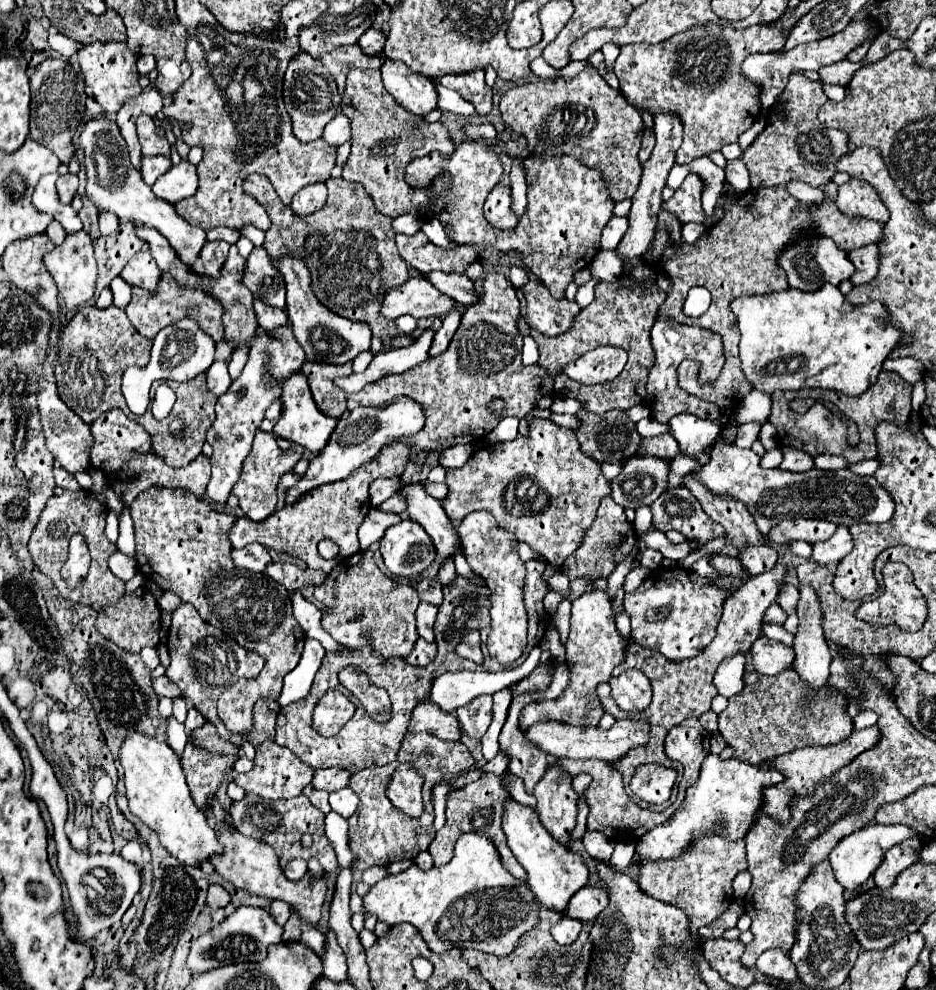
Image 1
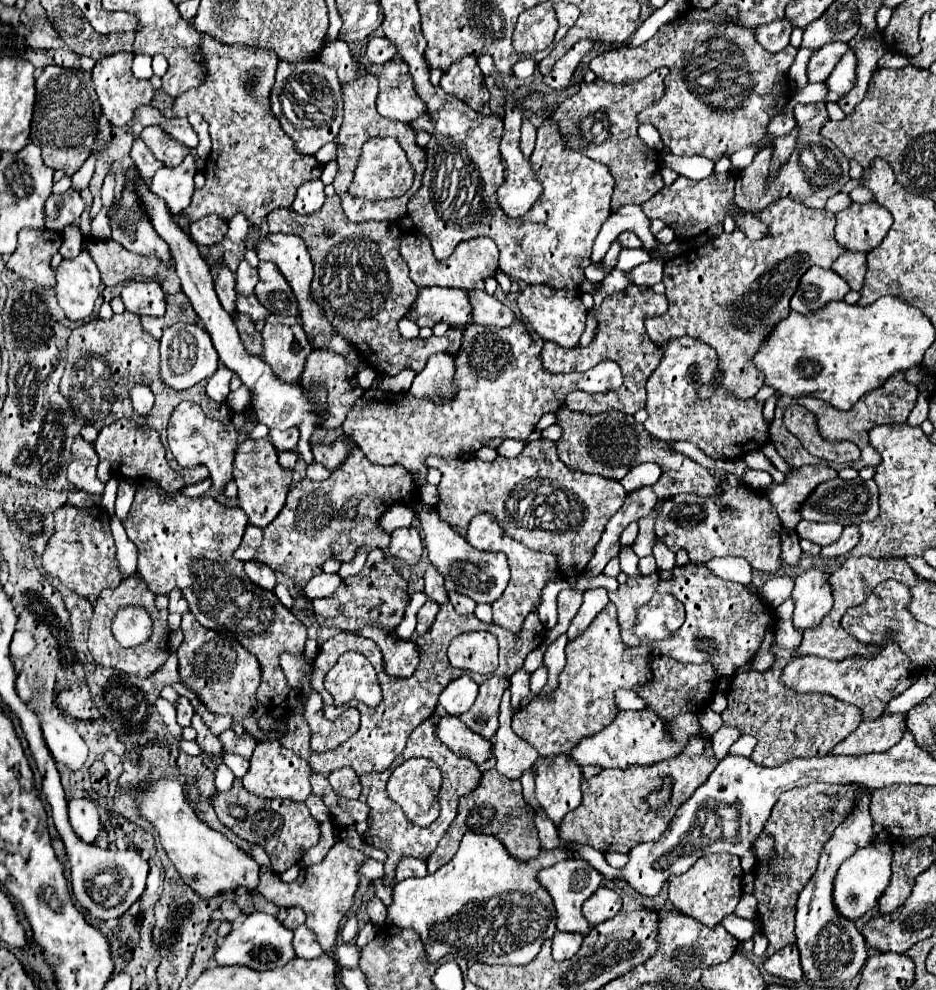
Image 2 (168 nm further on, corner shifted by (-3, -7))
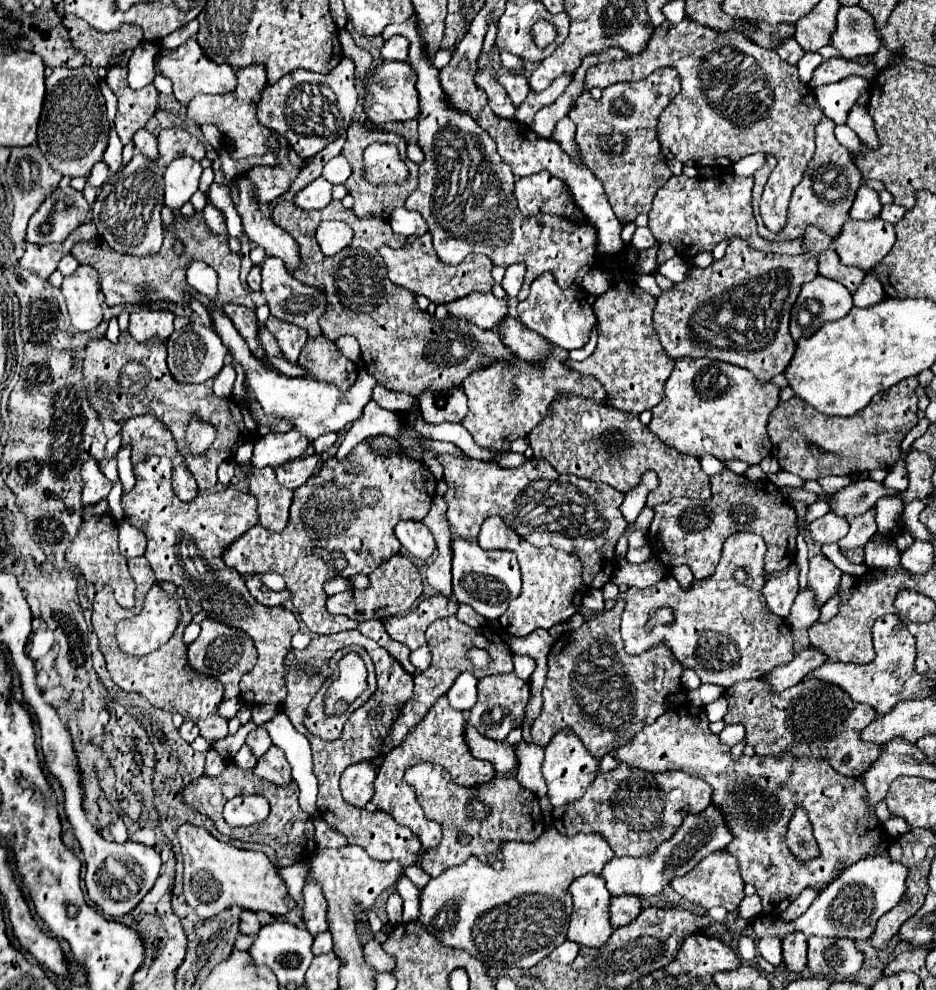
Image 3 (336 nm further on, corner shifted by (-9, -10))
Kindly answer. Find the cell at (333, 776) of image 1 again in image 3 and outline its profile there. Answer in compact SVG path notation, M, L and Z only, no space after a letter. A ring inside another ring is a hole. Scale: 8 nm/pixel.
M363 761L349 765L341 775L341 793L343 799L355 807L365 807L373 797L373 781L377 777L377 767Z

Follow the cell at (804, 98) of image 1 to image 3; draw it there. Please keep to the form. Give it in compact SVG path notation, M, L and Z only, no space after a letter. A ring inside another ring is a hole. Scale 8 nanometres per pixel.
M821 119L821 123L817 125L817 151L815 151L815 157L813 161L809 163L809 169L803 177L803 181L799 183L797 191L793 191L793 199L791 199L791 205L789 205L789 223L785 227L785 231L781 233L773 234L765 229L762 218L760 216L760 200L767 183L767 177L771 175L773 171L773 155L767 155L765 157L765 165L753 175L753 214L757 222L758 234L763 239L769 241L789 241L789 239L801 239L803 233L805 233L805 227L817 227L821 229L825 235L829 237L837 237L843 229L843 223L849 219L849 209L855 201L855 195L857 195L857 189L861 185L861 171L857 169L857 165L851 161L849 153L845 153L845 149L837 143L835 139L835 133L833 133L835 125L829 123L829 119Z

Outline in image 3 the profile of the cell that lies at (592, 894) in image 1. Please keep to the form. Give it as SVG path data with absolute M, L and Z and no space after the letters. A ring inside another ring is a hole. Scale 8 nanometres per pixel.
M621 895L611 899L611 923L613 927L623 927L637 919L641 913L641 899L635 895Z

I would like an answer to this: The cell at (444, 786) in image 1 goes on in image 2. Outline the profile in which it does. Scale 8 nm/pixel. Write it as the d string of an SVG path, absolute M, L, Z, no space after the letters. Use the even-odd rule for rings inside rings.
M542 664L537 670L535 670L530 677L530 694L527 696L527 700L525 700L525 704L536 696L540 690L545 686L547 682L547 669Z

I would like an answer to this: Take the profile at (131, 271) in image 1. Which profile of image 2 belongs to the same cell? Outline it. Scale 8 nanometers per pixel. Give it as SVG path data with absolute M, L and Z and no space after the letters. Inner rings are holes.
M129 280L123 286L121 298L133 314L163 316L165 312L165 292L157 280Z

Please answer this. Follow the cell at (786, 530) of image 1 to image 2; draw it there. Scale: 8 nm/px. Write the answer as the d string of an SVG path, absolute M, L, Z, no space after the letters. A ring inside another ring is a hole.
M801 520L795 528L799 538L811 540L813 544L819 544L819 546L827 546L827 544L837 542L841 536L841 530L843 530L843 526L835 524L835 522L823 524L823 522L805 522L805 520Z

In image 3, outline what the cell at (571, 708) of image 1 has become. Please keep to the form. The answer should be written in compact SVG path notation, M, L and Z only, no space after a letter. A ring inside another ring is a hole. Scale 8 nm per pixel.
M619 599L613 611L599 615L591 621L585 621L579 629L567 631L561 637L557 637L549 653L549 671L547 671L547 679L541 691L543 709L541 709L541 715L535 719L535 723L531 725L531 735L533 735L535 745L545 747L551 735L561 731L561 727L571 727L575 735L581 737L585 749L593 757L601 759L603 755L615 751L623 743L629 743L645 725L651 725L659 715L671 709L667 703L667 697L671 693L681 691L679 677L683 673L683 667L681 663L677 663L677 659L673 657L673 653L669 651L665 643L653 645L651 649L639 655L629 655L623 649L623 639L619 635L619 621L621 621L623 605L625 605L625 599Z

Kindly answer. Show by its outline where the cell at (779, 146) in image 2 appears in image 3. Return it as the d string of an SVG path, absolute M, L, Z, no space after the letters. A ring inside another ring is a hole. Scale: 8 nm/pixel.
M685 19L677 25L663 21L661 27L655 29L653 39L649 43L649 51L645 51L645 55L635 55L621 61L597 63L589 67L585 73L583 91L589 91L591 87L609 87L621 81L637 81L653 73L657 67L667 67L667 65L673 65L679 71L683 87L681 93L665 107L665 111L659 117L657 129L659 129L661 145L665 145L683 165L691 165L691 167L731 167L735 161L751 153L759 153L759 151L773 153L777 159L777 167L773 169L764 187L761 217L769 231L779 233L787 223L791 193L801 183L803 171L807 169L815 153L815 127L821 121L823 113L817 107L817 99L813 91L807 87L807 97L805 97L805 85L799 81L797 67L783 61L775 51L757 47L743 33L709 31L707 27L701 27L691 19Z

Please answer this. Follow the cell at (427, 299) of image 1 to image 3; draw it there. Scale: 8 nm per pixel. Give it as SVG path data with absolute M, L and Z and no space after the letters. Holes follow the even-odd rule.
M473 293L473 295L467 295L467 297L457 299L453 303L447 303L445 307L447 307L449 315L467 319L467 321L475 323L481 329L495 329L507 317L507 301L505 299L497 299L493 293Z

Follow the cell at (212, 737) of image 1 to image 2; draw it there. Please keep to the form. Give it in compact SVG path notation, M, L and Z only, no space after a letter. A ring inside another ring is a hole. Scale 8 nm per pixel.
M227 730L223 734L219 734L219 740L223 744L223 750L225 752L233 752L233 754L239 754L243 756L245 760L251 760L251 754L253 754L253 748L257 746L257 742L253 740L251 734L245 734L243 738L237 736L233 730Z

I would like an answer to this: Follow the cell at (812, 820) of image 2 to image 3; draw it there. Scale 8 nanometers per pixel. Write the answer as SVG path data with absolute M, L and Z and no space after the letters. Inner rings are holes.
M797 809L787 831L787 847L801 862L819 857L819 847L813 837L813 827L803 809Z

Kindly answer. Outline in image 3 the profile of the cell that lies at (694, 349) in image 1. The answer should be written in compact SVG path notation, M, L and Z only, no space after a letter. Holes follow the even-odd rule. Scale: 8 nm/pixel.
M677 359L665 383L665 397L655 405L649 429L667 447L693 457L713 455L717 459L739 459L757 465L771 453L767 419L779 403L779 387L759 383L751 371L713 359Z

